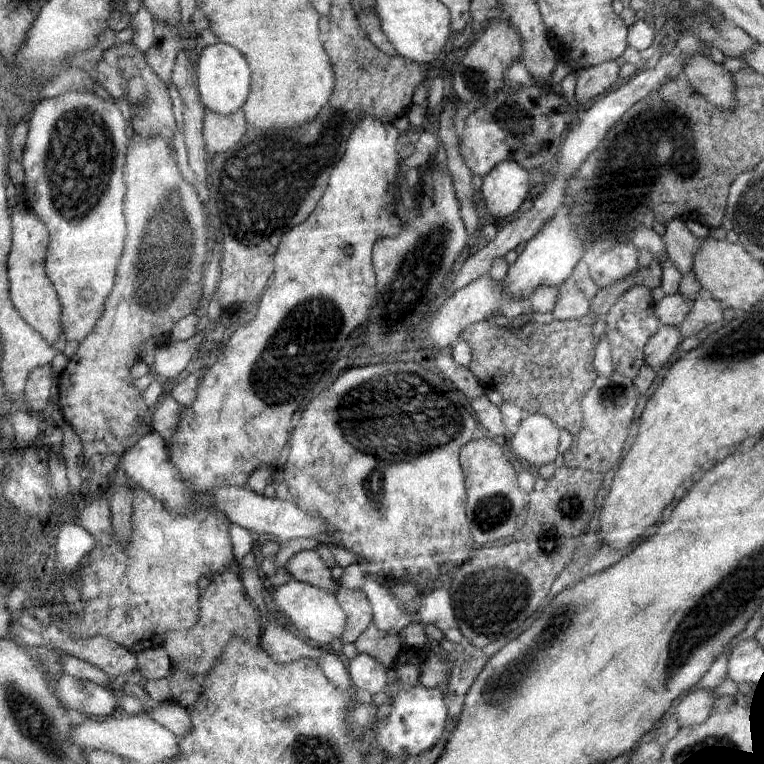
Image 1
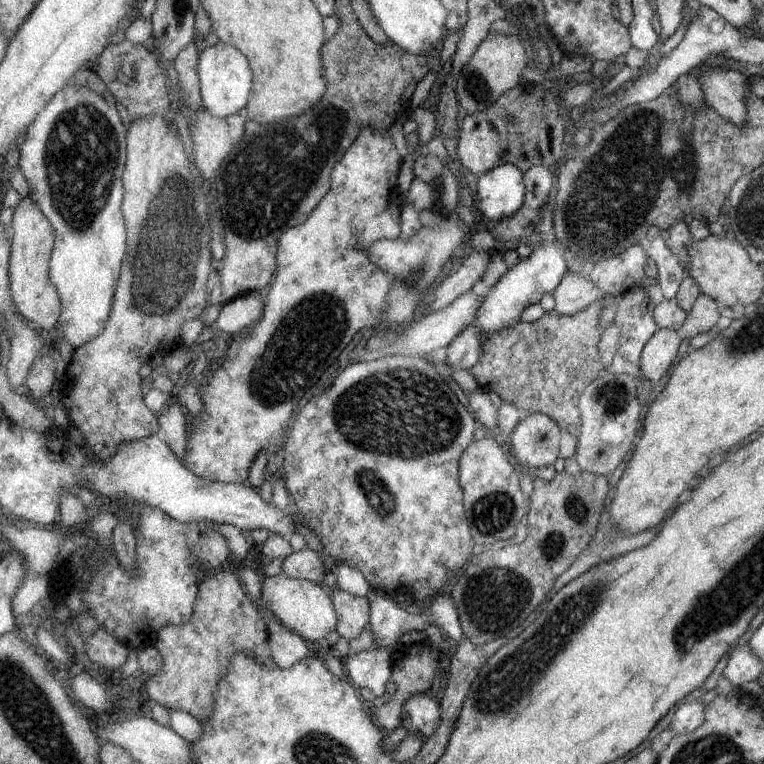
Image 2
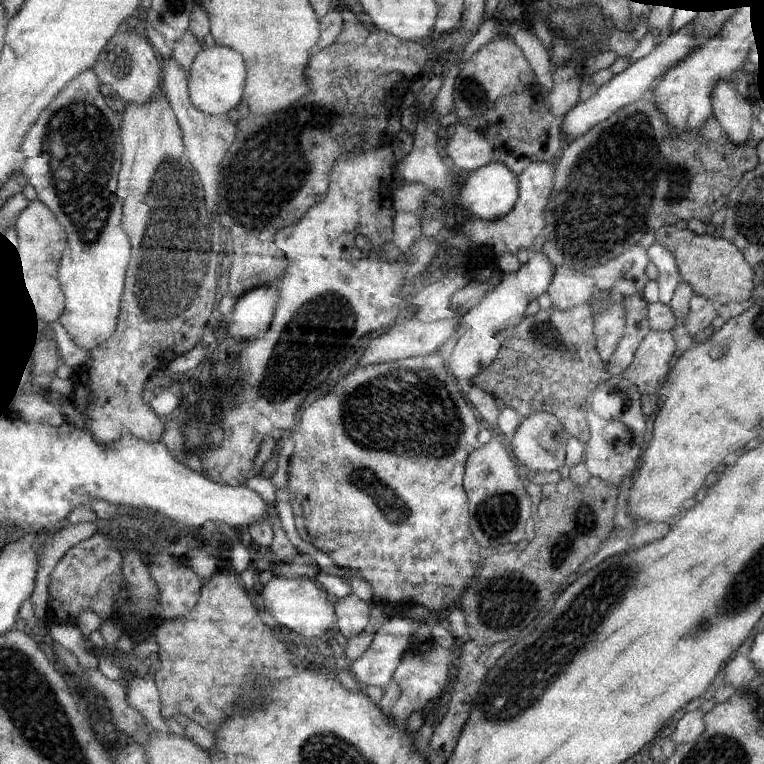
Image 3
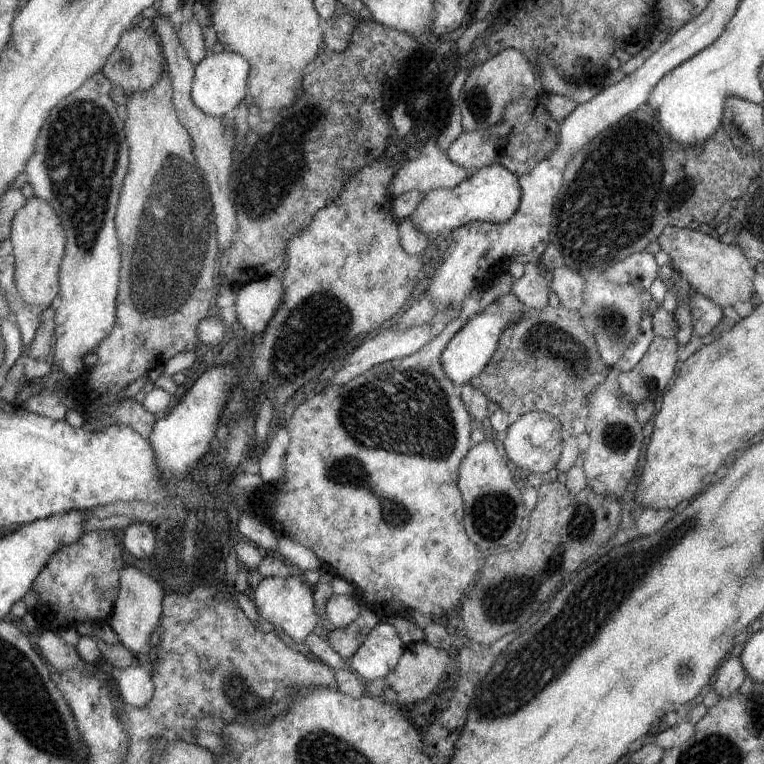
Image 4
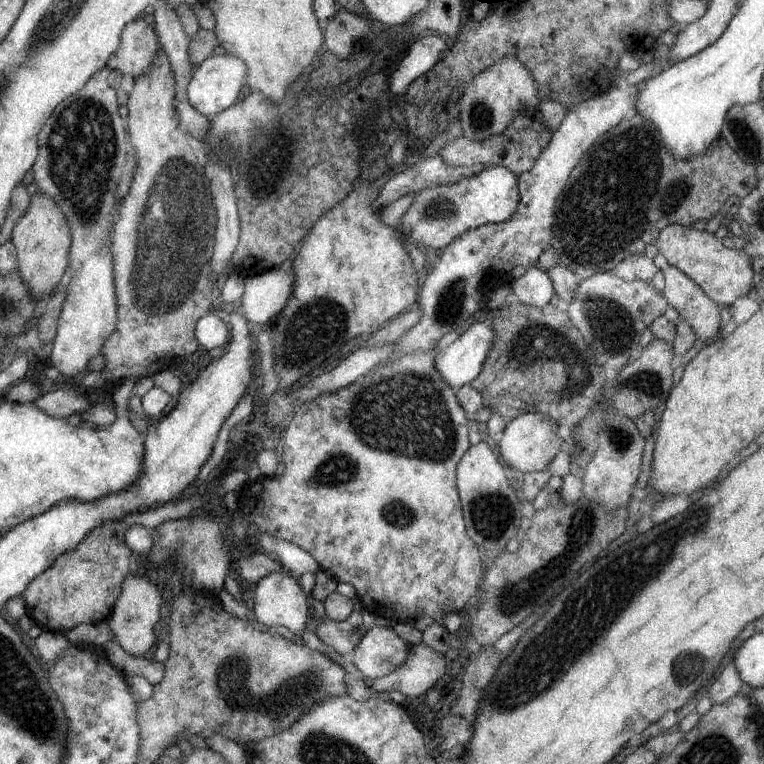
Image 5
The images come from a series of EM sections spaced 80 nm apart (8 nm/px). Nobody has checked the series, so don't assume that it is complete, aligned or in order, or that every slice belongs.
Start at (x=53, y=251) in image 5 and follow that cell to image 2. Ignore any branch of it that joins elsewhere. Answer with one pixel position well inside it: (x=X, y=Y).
(x=35, y=297)

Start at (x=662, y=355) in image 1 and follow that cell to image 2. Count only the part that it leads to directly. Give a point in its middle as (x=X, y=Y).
(x=657, y=353)

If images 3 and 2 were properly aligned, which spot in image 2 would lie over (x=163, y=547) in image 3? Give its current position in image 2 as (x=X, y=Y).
(x=158, y=545)

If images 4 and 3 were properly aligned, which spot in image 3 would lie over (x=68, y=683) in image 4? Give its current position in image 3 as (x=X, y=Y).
(x=73, y=685)

